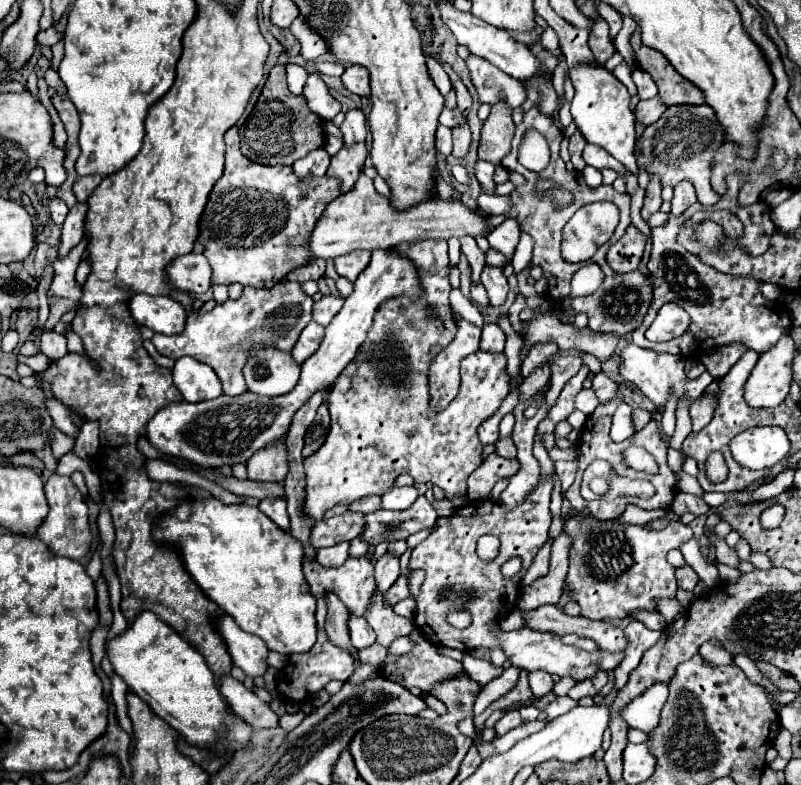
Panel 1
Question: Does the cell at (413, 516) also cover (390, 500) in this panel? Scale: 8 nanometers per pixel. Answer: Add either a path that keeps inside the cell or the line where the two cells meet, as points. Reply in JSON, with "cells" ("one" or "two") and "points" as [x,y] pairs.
{"cells":"two","points":[[381,508],[387,510],[408,509],[408,507],[411,507],[414,504],[414,501],[416,501],[416,499],[420,495]]}

